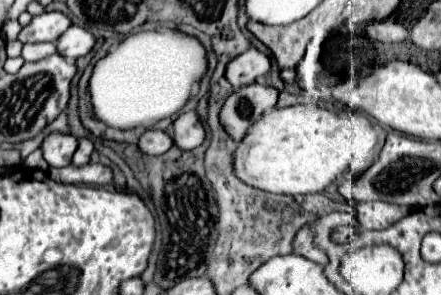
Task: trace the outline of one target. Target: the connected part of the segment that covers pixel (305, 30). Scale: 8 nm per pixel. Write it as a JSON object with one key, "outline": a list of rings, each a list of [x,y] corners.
{"outline":[[[309,16],[287,26],[263,26],[259,22],[247,22],[247,30],[273,52],[279,70],[295,68],[305,54],[307,42],[313,36]]]}

